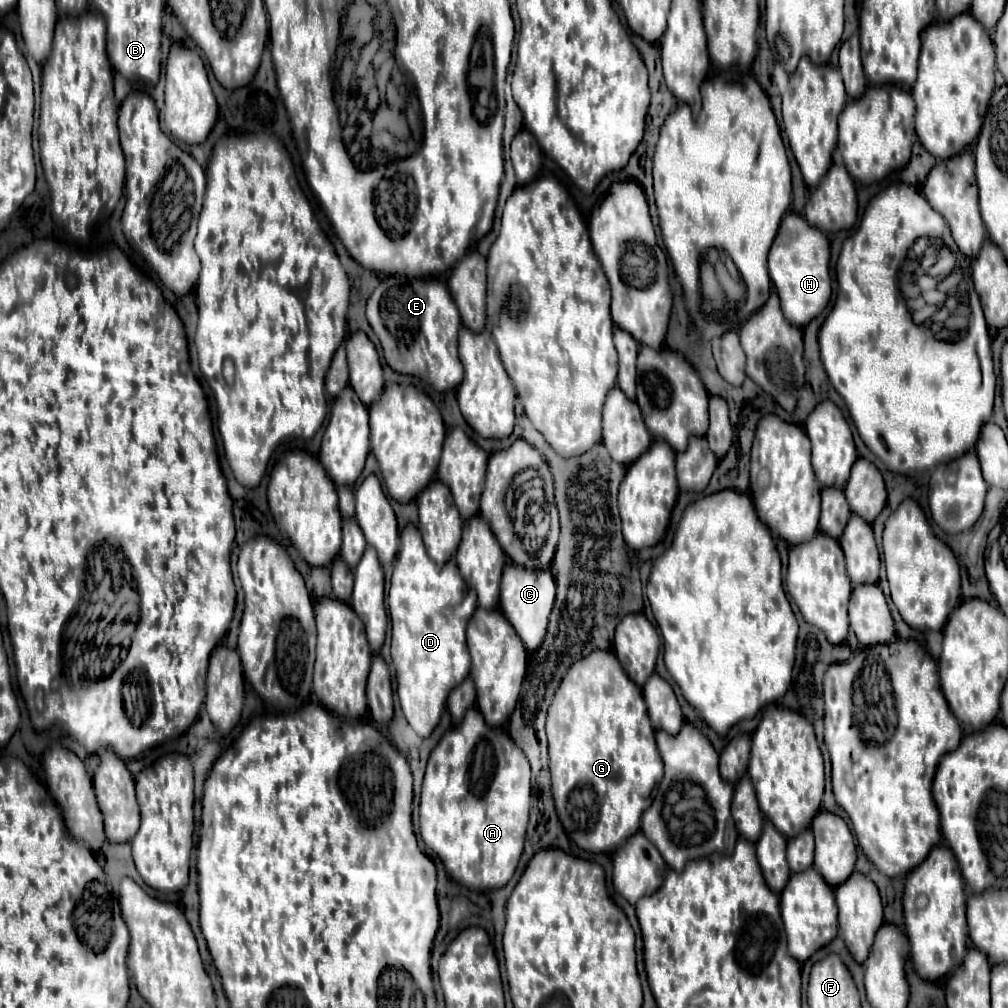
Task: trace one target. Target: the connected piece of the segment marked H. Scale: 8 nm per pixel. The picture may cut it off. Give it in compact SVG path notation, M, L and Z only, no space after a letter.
M788 213L778 229L778 235L768 253L768 271L774 283L774 289L780 297L782 313L790 325L806 327L814 317L818 317L832 297L832 279L830 279L830 243L824 233L810 227L806 219L796 213Z

